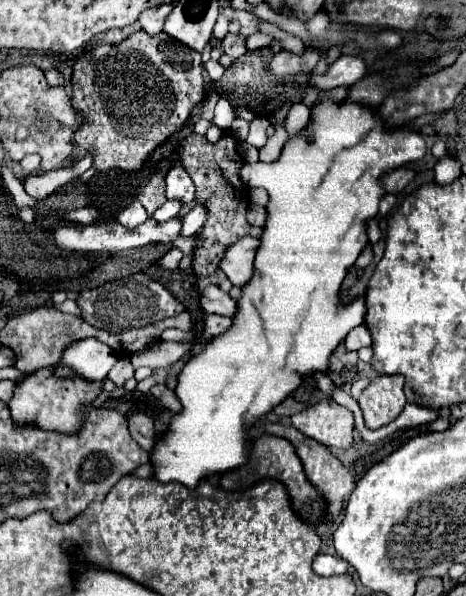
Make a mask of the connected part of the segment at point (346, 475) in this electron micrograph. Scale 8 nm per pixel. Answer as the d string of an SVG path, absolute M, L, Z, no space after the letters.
M264 423L264 431L270 433L270 435L278 435L278 437L284 437L284 439L292 441L292 445L296 447L296 453L298 453L298 457L300 457L300 461L302 461L302 465L304 465L304 469L306 469L306 475L316 483L316 487L318 487L318 489L326 495L326 499L328 499L328 517L336 517L336 515L342 511L342 503L344 503L346 495L350 495L352 489L354 489L354 479L352 479L350 471L330 453L328 447L324 447L324 445L320 445L318 441L314 441L314 439L302 435L302 433L300 433L298 429L294 429L294 427L284 427L284 425L280 425L280 423Z

